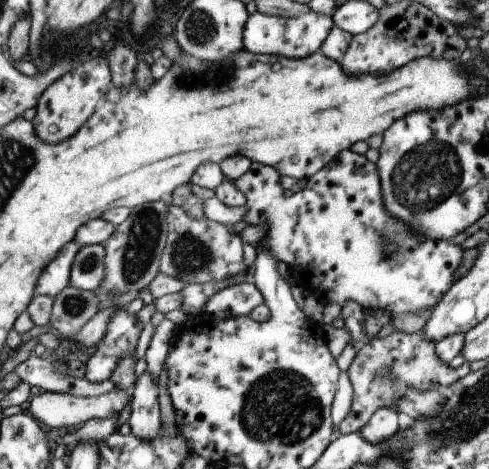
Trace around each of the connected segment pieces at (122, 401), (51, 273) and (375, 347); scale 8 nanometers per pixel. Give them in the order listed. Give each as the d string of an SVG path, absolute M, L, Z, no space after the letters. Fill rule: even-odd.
M117 389L101 396L81 398L71 396L71 394L44 391L34 395L25 409L33 414L45 429L58 428L64 431L72 431L80 428L87 420L117 420L119 414L123 414L125 406L131 404L132 398L133 394L129 391L123 392L123 390Z
M71 241L62 248L57 258L49 264L39 278L37 294L56 297L67 286L71 285L71 270L74 268L75 258L77 258L79 250L83 247L79 242Z
M393 331L389 335L373 338L361 344L355 358L346 370L351 383L351 404L345 418L339 422L341 434L357 432L371 418L378 408L397 408L397 400L405 390L432 390L438 386L451 386L455 380L461 380L468 373L468 362L457 368L443 364L434 352L434 343L425 340L420 331L405 333Z

